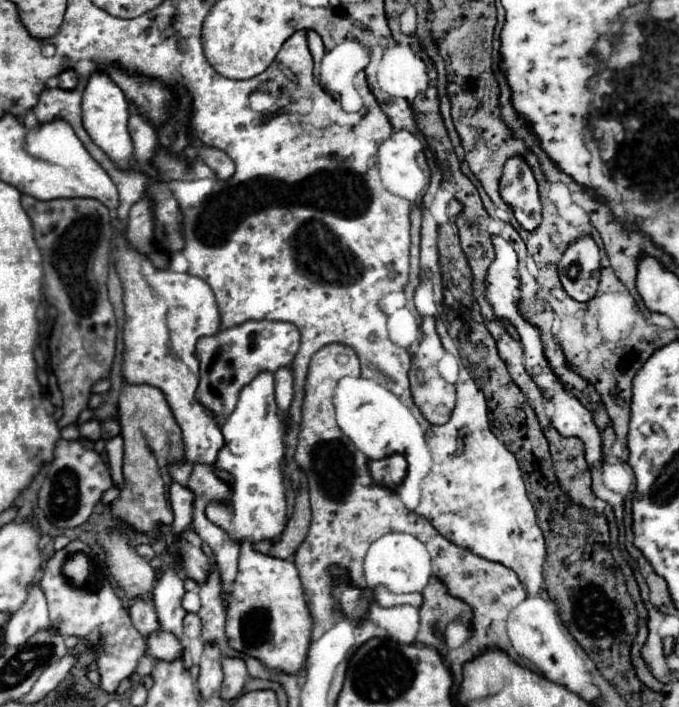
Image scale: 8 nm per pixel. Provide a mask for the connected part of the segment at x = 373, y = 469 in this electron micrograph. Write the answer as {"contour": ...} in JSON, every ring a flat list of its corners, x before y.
{"contour":[[390,455,380,461,370,461,368,469,370,469,372,479,378,485,384,485,394,491,396,485,400,485,404,481,406,471,408,471,408,463,402,455]]}

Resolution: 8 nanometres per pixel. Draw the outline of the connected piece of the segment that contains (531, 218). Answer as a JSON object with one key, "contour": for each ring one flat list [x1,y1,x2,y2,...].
{"contour":[[510,157,504,163,504,175,500,179,500,195,512,207,518,223,532,231,540,223,540,195,532,167,524,157]]}

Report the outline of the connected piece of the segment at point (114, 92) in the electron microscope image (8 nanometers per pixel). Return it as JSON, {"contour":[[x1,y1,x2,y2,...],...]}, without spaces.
{"contour":[[92,71,82,93,82,109,84,109,84,129,92,137,92,141,108,153,108,157,118,167,130,167,132,163,132,139,128,133,128,117,130,117,130,103,124,97,122,89,110,79,104,71]]}

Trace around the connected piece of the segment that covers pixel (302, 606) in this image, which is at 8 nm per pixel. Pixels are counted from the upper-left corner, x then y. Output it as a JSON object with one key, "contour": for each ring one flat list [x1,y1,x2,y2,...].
{"contour":[[244,541,228,605,226,635,230,645,244,655,258,657,270,669,296,673,306,661,310,633,312,617,304,601,304,589,294,561,260,553,254,549,252,541]]}

